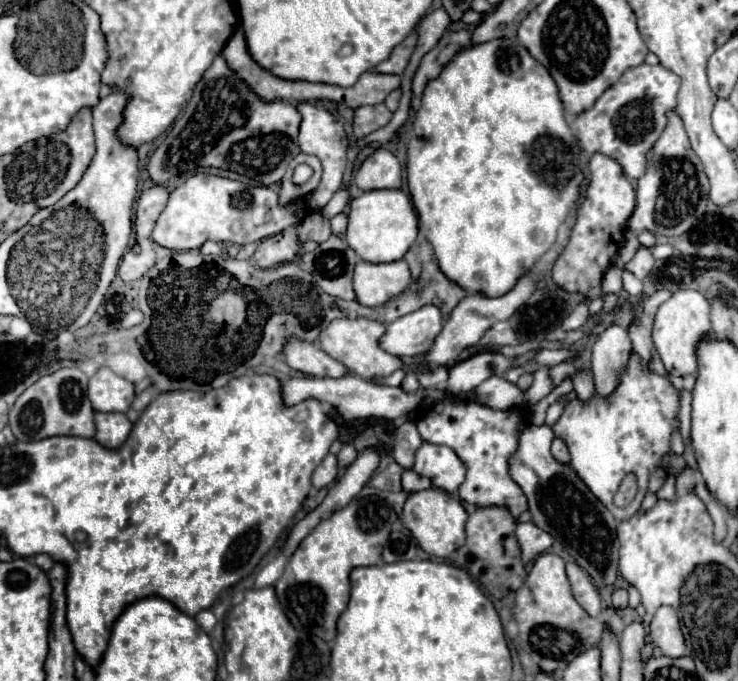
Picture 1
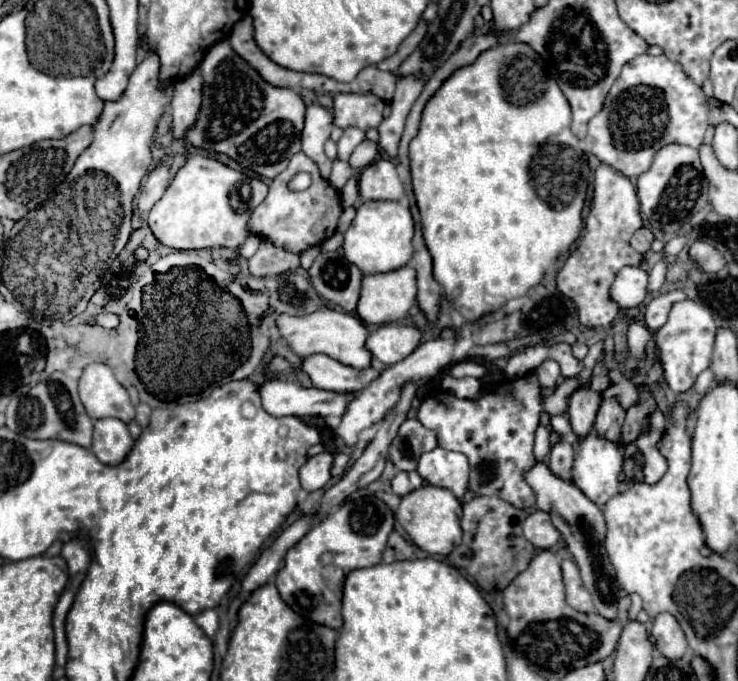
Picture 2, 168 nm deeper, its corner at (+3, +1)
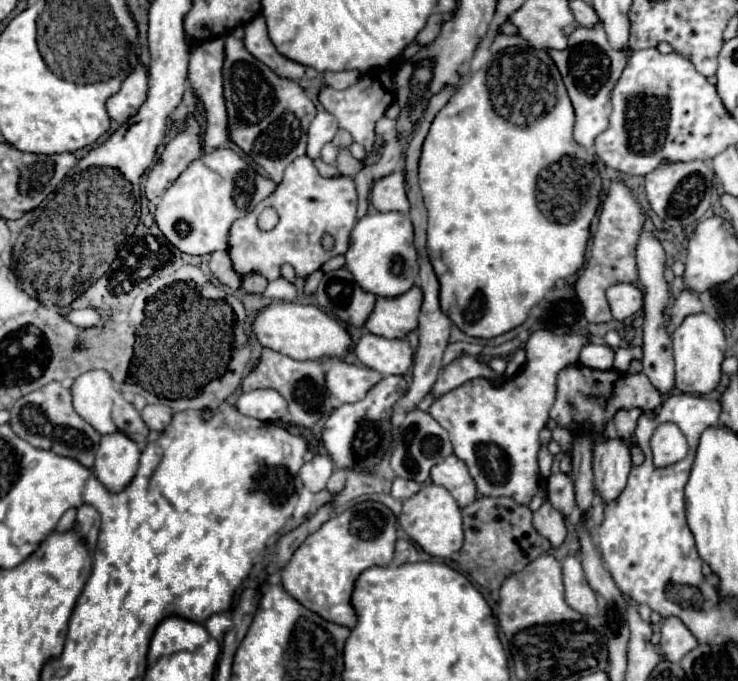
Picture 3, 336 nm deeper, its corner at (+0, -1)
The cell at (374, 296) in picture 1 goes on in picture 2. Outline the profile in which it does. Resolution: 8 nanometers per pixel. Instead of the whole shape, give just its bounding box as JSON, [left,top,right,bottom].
[356,266,416,324]

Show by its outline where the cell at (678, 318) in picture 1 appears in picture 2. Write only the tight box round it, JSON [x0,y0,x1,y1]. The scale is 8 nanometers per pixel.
[654,300,716,392]

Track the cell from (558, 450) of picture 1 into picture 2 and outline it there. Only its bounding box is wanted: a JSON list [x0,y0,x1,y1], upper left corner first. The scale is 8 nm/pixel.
[548,440,574,480]

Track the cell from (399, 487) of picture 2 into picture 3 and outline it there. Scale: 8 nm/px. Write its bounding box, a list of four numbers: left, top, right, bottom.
[391,478,421,500]

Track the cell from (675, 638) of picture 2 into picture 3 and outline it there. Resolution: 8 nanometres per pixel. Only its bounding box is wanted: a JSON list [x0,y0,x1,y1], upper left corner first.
[661,618,697,662]

